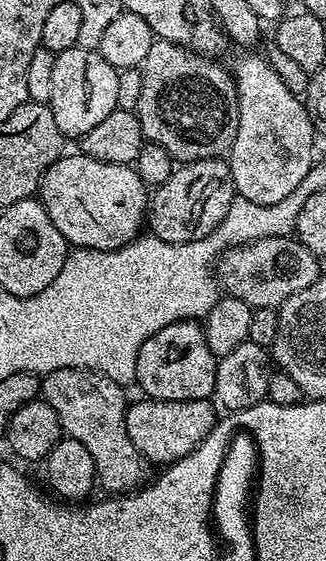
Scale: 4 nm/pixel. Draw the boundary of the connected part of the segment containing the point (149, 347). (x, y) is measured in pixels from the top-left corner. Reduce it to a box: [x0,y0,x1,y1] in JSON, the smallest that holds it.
[134,320,216,400]

